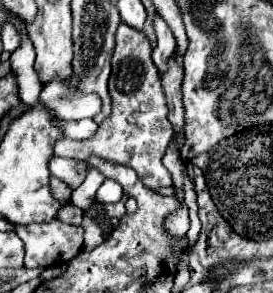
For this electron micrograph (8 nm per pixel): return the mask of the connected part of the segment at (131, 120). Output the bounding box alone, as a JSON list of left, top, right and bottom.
[54,24,172,190]

